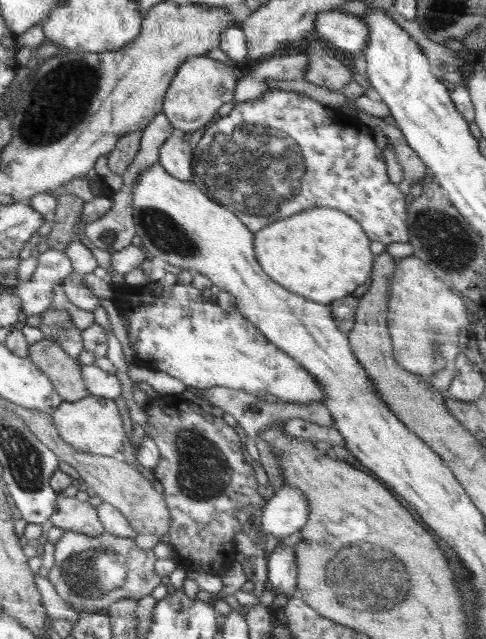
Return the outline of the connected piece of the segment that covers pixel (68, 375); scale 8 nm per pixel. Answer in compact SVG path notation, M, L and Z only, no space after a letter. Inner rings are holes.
M44 338L30 345L28 359L53 381L63 401L78 402L90 397L82 378L82 366L57 344Z

